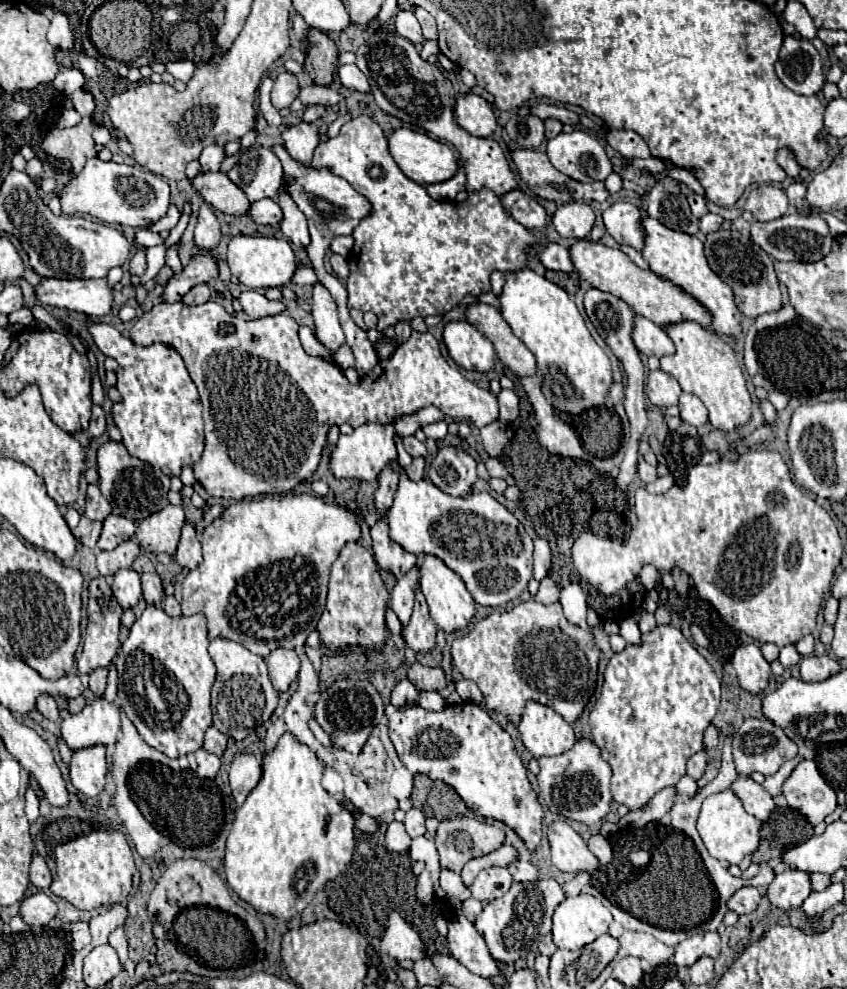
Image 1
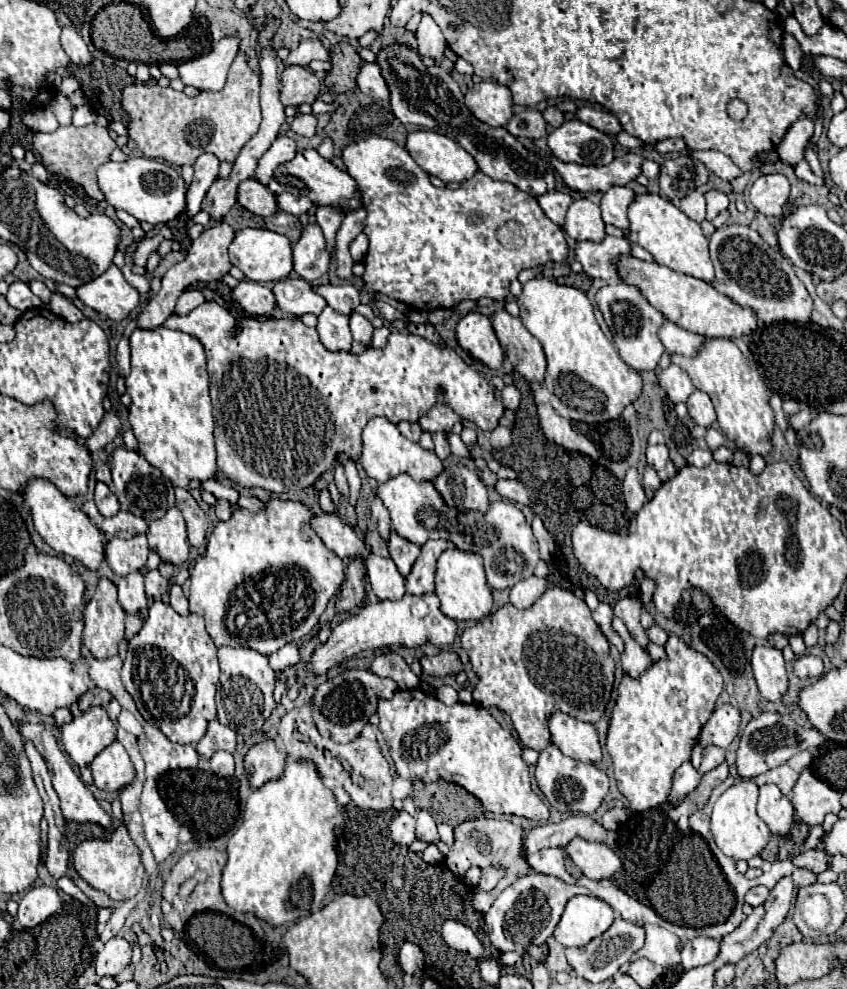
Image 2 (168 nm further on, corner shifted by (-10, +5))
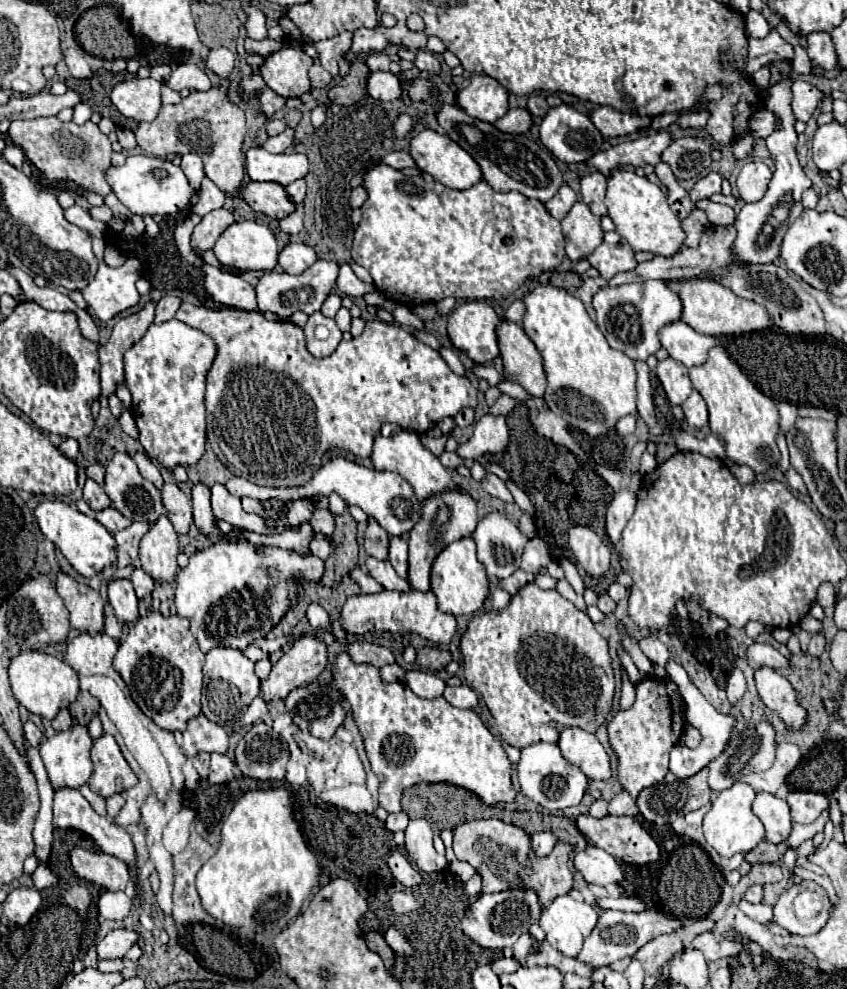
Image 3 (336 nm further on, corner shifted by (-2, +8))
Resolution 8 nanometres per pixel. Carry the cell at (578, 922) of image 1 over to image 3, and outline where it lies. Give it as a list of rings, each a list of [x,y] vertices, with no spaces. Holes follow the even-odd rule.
[[[569,895],[557,897],[539,919],[547,941],[567,957],[577,957],[595,923],[597,911],[589,903],[575,901]]]

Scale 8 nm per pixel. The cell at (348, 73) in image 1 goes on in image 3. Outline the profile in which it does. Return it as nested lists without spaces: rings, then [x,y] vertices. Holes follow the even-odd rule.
[[[375,71],[367,79],[367,91],[369,91],[369,95],[373,99],[379,99],[379,101],[395,101],[395,99],[401,97],[403,87],[401,87],[401,79],[395,73]]]

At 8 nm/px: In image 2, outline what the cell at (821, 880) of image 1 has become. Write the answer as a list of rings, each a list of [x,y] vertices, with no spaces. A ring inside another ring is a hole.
[[[797,868],[793,872],[793,882],[795,882],[795,886],[809,886],[809,884],[817,882],[817,874],[811,870],[805,870],[805,868]]]

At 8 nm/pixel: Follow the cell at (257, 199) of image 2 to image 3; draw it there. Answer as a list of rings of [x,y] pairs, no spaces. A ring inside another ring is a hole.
[[[249,181],[243,189],[243,199],[255,213],[263,213],[271,219],[283,219],[295,213],[295,207],[297,207],[293,201],[289,201],[285,187],[277,185],[275,181],[269,181],[269,183]]]

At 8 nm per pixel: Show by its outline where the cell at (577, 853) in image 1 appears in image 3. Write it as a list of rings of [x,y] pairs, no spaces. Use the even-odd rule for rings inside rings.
[[[589,845],[583,851],[575,851],[573,865],[585,877],[585,881],[593,885],[605,887],[609,883],[619,883],[623,879],[623,871],[615,857],[611,857],[607,851],[595,845]]]

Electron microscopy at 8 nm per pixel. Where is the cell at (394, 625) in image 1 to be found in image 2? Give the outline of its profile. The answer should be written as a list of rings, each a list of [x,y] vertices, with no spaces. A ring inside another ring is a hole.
[[[371,550],[363,552],[367,564],[367,576],[379,600],[401,600],[405,594],[405,578],[390,558],[375,556]]]

